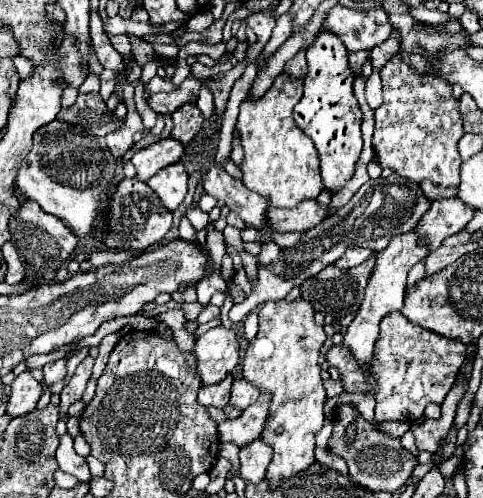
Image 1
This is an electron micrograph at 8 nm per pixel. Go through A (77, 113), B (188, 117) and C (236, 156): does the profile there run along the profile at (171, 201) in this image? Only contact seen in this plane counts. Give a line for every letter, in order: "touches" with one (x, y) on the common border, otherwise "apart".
A: apart
B: apart
C: apart

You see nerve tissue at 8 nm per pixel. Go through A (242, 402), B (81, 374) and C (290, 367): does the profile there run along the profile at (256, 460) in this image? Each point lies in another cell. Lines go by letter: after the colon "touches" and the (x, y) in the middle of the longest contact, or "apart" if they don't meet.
A: apart
B: apart
C: touches (271, 454)

